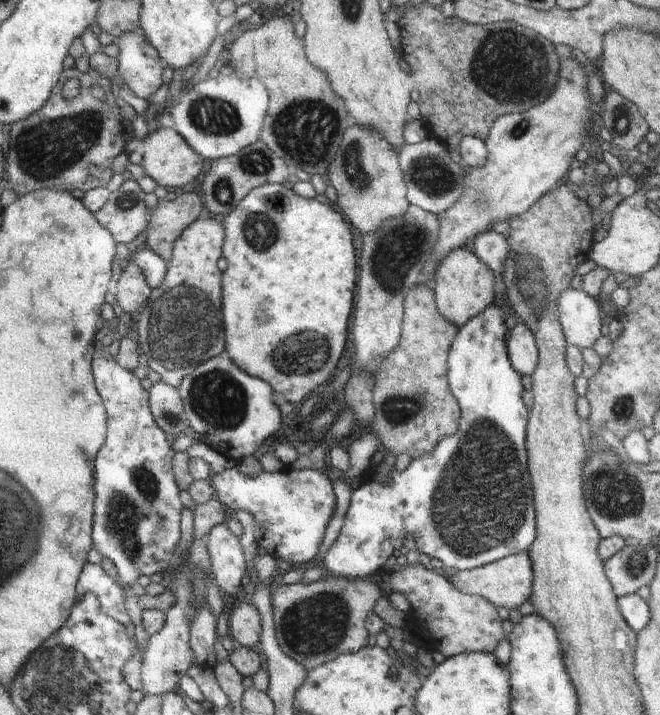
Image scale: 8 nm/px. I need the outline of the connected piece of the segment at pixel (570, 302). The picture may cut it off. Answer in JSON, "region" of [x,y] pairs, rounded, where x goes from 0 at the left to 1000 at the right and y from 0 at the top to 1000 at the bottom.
{"region":[[[861,403],[845,414],[842,431],[850,459],[858,464],[858,476],[879,490],[897,488],[909,473],[909,456],[914,456],[903,418],[885,404]]]}

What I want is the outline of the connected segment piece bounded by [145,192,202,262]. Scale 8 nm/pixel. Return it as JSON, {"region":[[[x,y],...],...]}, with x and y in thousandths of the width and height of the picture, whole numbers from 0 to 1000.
{"region":[[[279,269],[264,280],[241,280],[232,297],[220,347],[256,366],[273,327],[306,299],[306,280],[300,271]]]}

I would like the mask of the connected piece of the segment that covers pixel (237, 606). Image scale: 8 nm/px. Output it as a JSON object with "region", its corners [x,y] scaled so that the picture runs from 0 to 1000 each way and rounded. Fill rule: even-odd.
{"region":[[[362,838],[353,842],[345,878],[347,888],[359,903],[385,906],[395,898],[394,853],[379,841]]]}

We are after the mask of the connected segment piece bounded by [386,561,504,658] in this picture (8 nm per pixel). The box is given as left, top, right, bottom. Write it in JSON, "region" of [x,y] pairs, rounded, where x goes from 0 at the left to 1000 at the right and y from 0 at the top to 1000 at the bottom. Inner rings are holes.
{"region":[[[636,785],[594,800],[588,806],[588,817],[591,824],[585,831],[608,829],[621,843],[612,877],[623,885],[617,894],[632,899],[632,892],[638,891],[639,885],[642,890],[636,902],[667,912],[674,920],[706,912],[748,916],[755,898],[764,890],[752,846],[742,845],[730,834],[700,829],[676,808],[661,803],[652,792],[641,792]]]}

